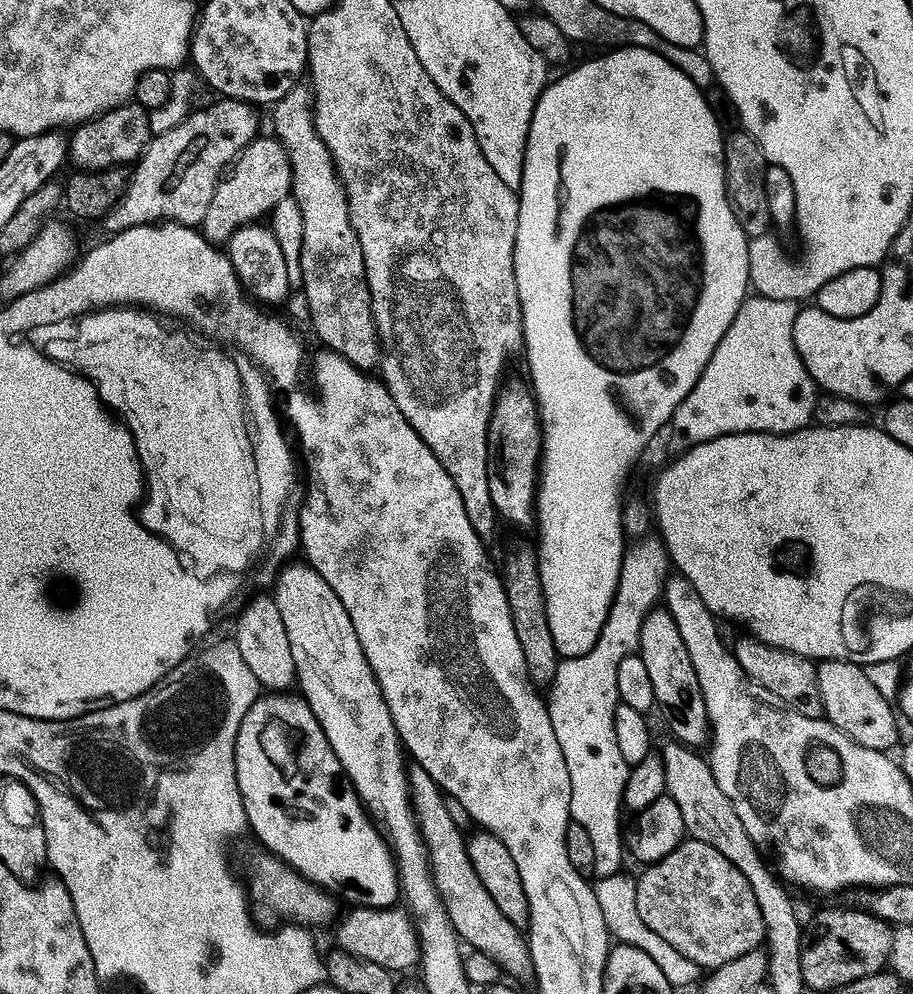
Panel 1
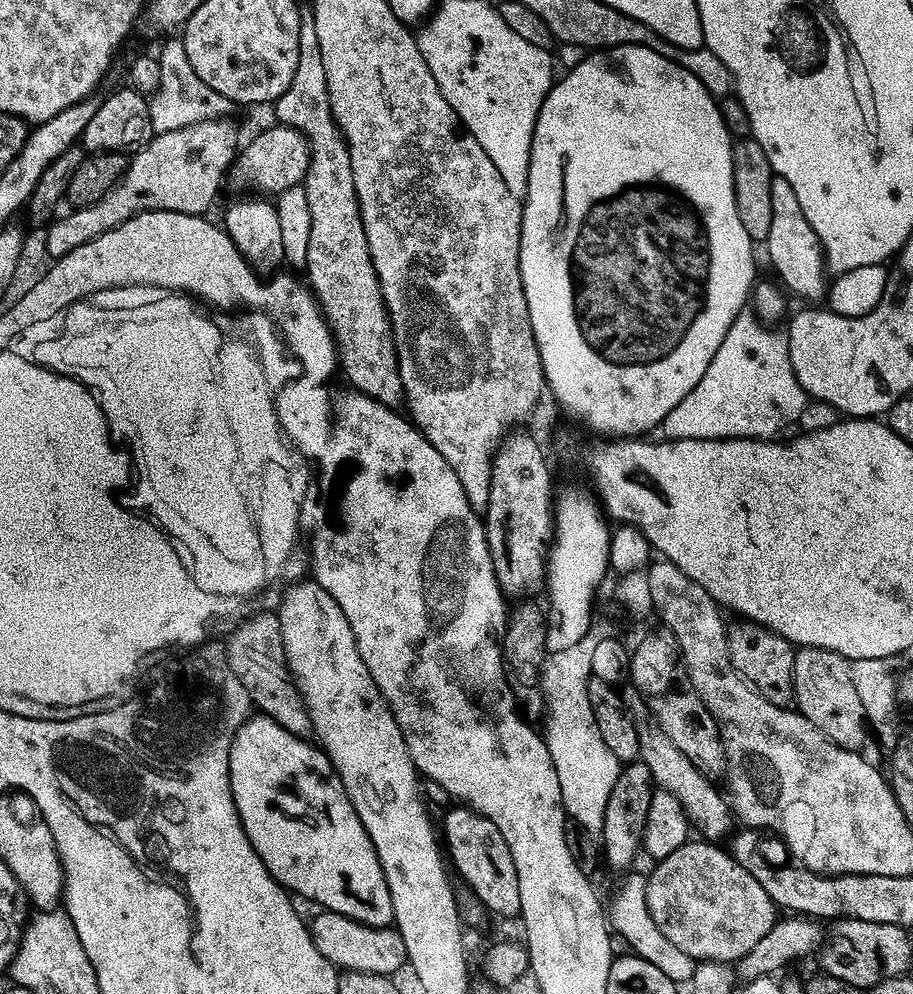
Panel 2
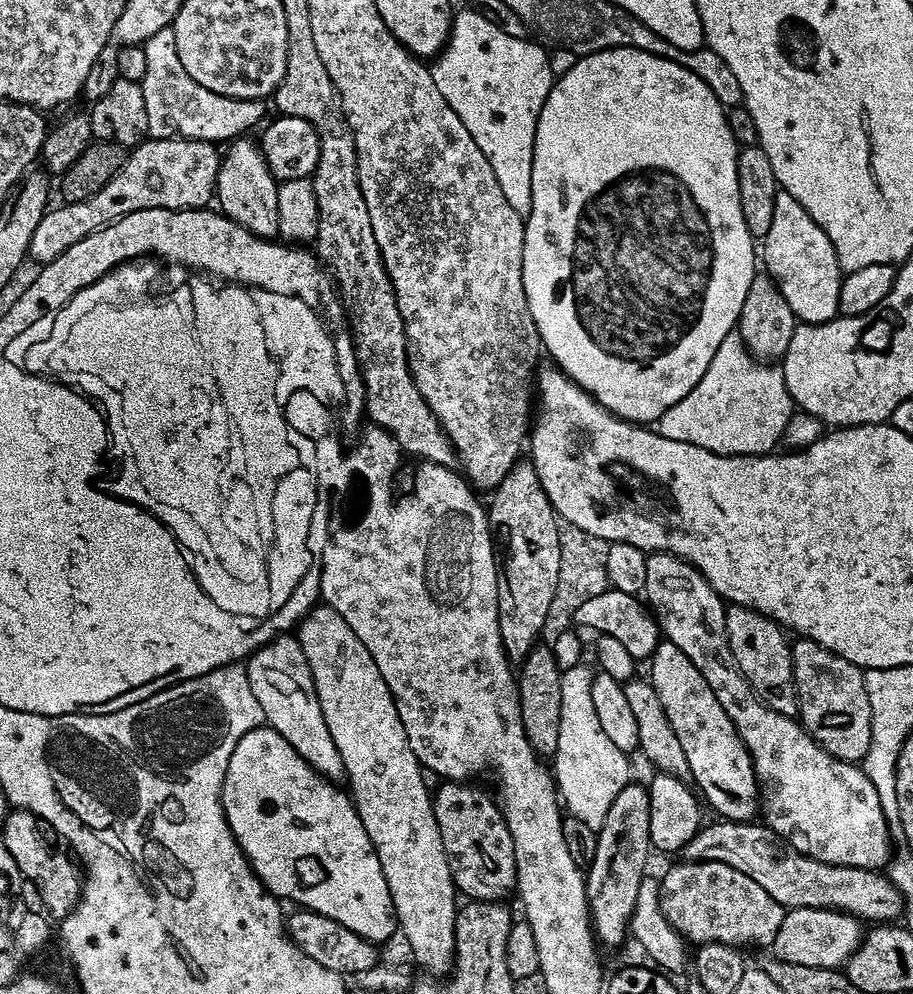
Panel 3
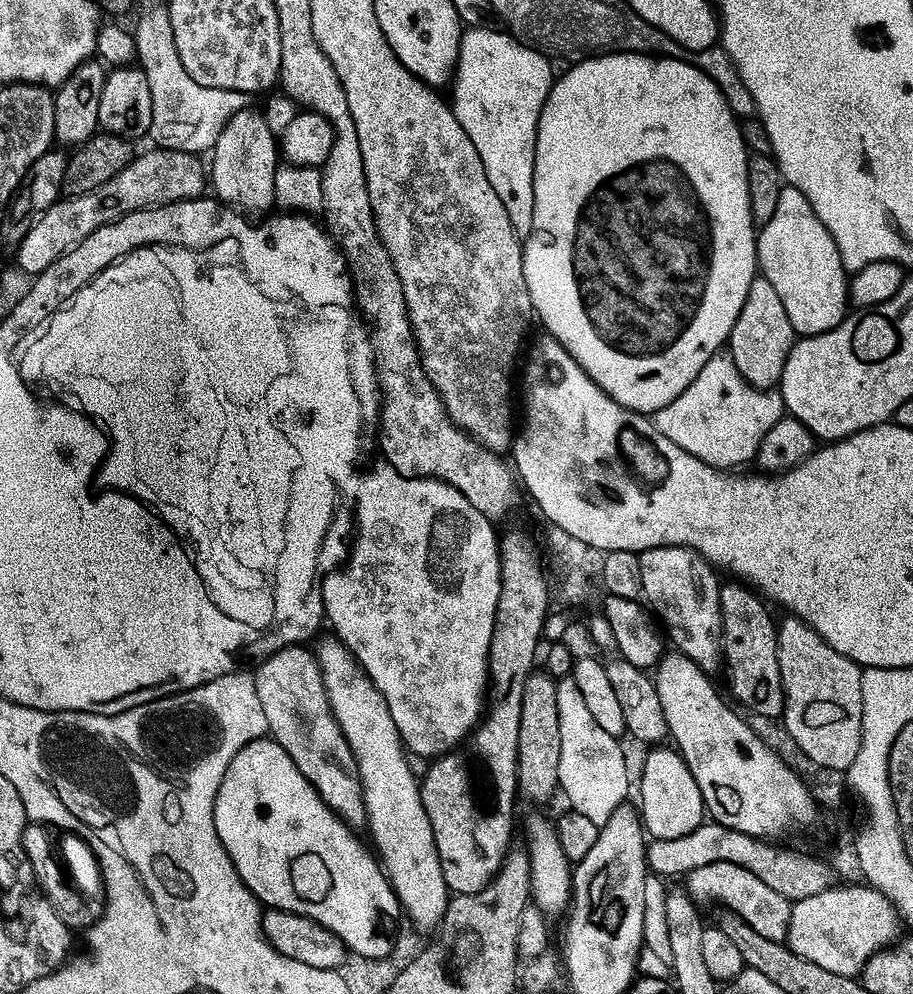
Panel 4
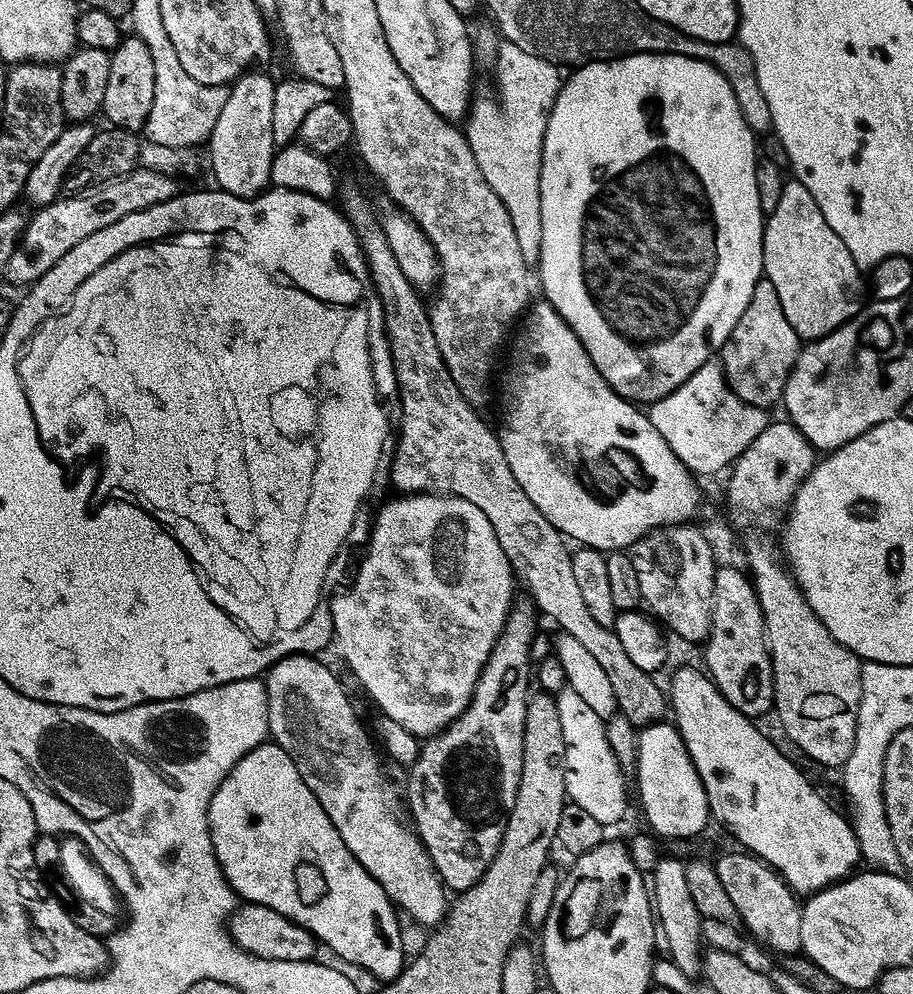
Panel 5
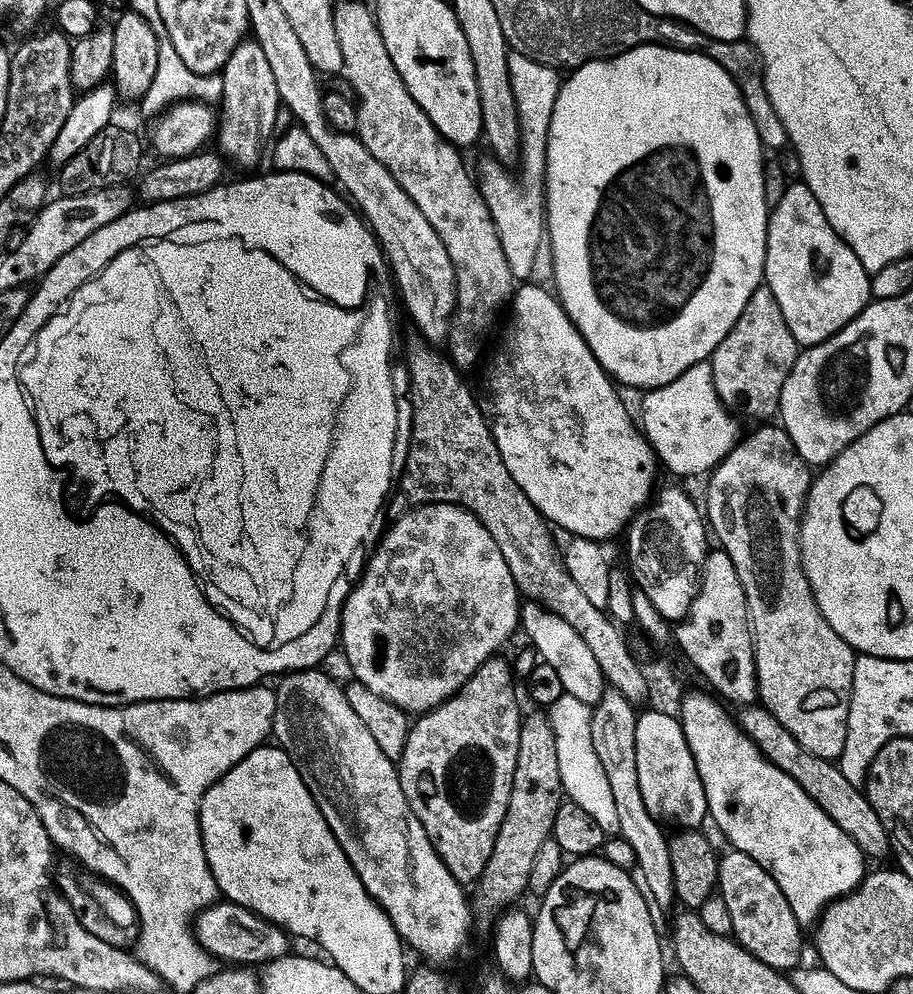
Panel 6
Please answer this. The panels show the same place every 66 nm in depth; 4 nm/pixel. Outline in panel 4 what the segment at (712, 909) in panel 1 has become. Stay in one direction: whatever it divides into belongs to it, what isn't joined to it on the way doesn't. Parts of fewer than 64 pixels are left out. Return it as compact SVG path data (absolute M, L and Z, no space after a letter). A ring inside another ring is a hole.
M710 862L710 866L698 866L698 870L687 873L686 891L696 902L717 900L727 911L738 914L762 938L783 941L788 934L792 904L778 894L778 890L770 890L762 878L756 878L742 866L734 866L734 862Z

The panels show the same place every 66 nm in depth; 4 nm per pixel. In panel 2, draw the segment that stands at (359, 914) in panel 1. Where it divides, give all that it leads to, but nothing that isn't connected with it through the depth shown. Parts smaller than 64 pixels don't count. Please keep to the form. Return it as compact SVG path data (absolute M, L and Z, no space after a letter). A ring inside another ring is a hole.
M320 910L317 913L317 916L310 920L312 941L314 946L318 946L318 954L322 954L322 958L335 964L337 969L392 976L400 967L405 967L404 942L395 927L375 928L354 918L346 918L342 914L327 910Z

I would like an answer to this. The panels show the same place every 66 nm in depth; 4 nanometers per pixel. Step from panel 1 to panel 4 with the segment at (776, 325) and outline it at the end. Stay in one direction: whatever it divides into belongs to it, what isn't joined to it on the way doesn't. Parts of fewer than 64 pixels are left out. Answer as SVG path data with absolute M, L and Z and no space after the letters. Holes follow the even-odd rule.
M719 351L698 370L698 378L694 378L674 402L662 406L662 410L654 414L654 423L674 446L682 446L682 450L701 458L724 456L723 467L736 470L747 460L755 461L760 443L784 415L786 409L779 391L746 383L731 356Z

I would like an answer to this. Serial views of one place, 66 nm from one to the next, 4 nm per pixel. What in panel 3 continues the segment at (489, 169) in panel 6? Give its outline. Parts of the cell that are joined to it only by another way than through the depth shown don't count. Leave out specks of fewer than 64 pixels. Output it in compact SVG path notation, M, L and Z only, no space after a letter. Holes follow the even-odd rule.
M475 10L457 11L452 17L448 43L431 65L434 86L438 86L450 110L462 118L462 126L470 130L470 138L474 138L478 150L486 154L486 162L490 162L490 170L494 170L494 178L498 178L498 186L502 186L506 202L510 202L516 213L523 217L527 217L532 205L530 174L534 162L534 134L538 126L538 114L542 114L542 106L554 83L554 71L548 61L547 51L549 49L535 39L510 38L510 34L498 30L498 26L493 26Z

